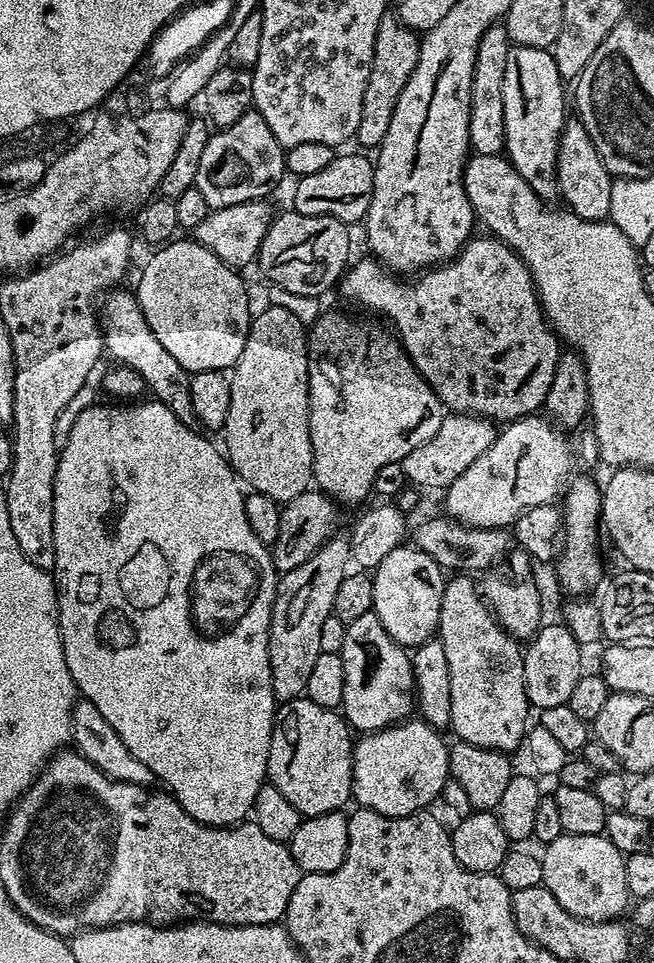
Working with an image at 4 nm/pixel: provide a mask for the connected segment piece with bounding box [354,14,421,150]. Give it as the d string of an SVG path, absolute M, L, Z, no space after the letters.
M386 14L378 22L378 34L374 38L374 58L370 62L370 78L366 78L366 94L362 94L362 122L358 122L355 143L364 148L379 149L382 138L386 138L386 129L390 126L390 117L394 115L394 106L410 78L414 66L418 66L421 37L394 14Z

